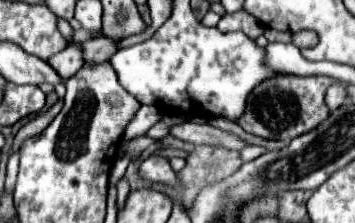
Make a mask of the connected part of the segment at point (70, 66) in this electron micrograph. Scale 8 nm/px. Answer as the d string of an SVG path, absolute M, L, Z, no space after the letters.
M66 46L62 52L48 58L48 64L62 76L62 80L72 78L84 64L82 64L82 52L78 52L78 46Z

